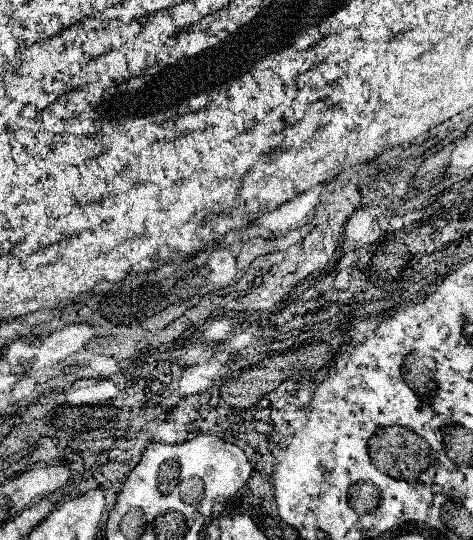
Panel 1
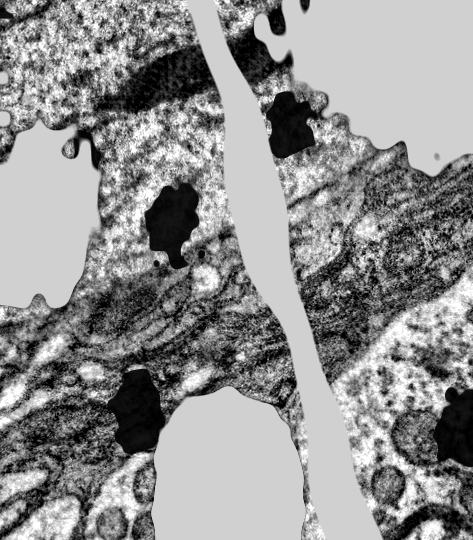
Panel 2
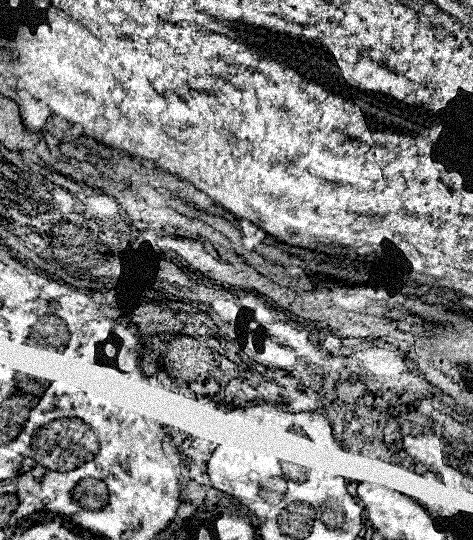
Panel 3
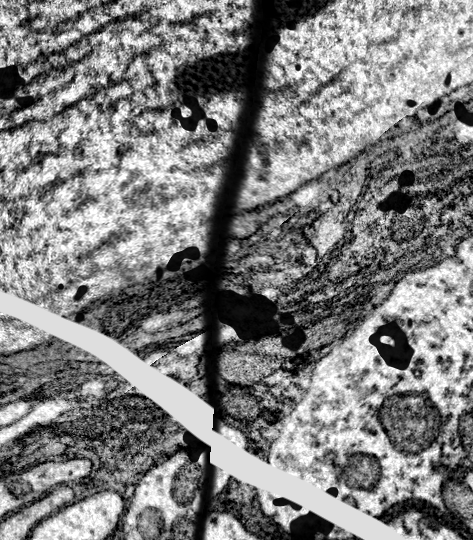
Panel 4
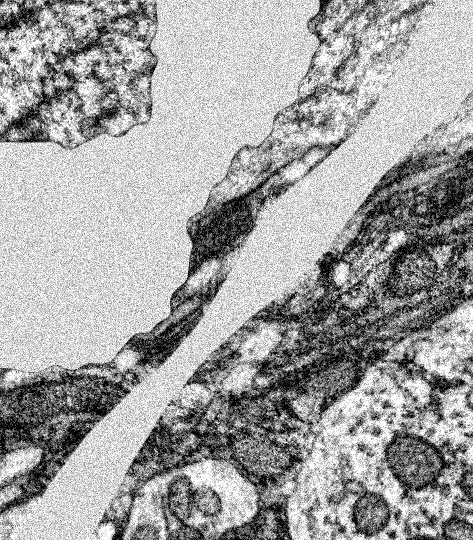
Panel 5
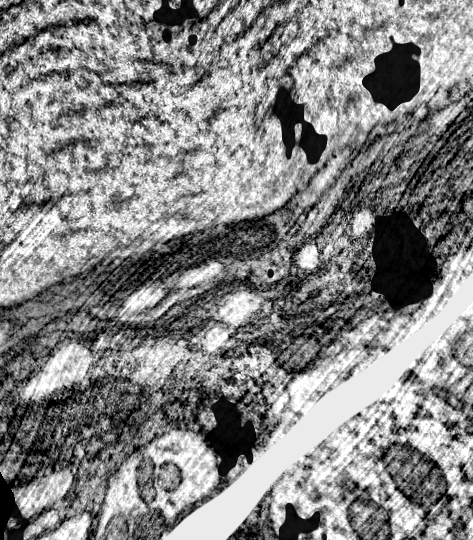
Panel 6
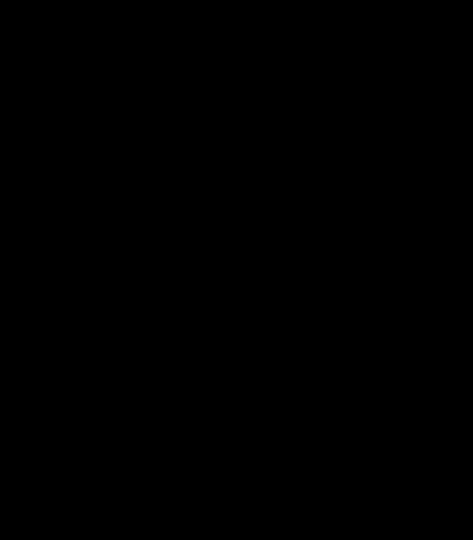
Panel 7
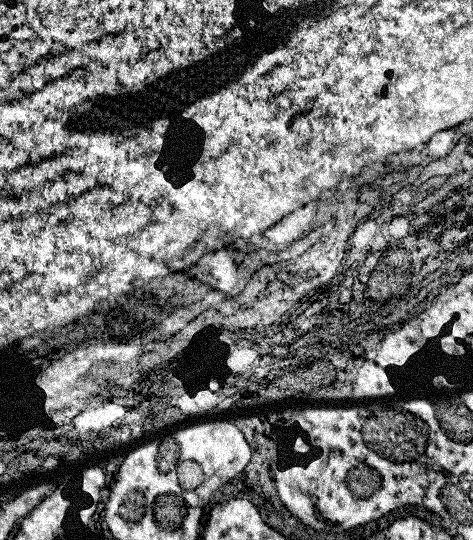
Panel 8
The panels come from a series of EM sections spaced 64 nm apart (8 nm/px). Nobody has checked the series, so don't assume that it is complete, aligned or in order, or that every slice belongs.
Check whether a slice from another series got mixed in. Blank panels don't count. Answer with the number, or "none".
none

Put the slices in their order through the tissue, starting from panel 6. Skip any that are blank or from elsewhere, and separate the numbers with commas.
6, 5, 4, 2, 1, 8, 3

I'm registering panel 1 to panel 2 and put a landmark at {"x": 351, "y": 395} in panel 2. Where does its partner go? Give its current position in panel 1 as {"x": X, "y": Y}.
{"x": 329, "y": 403}

